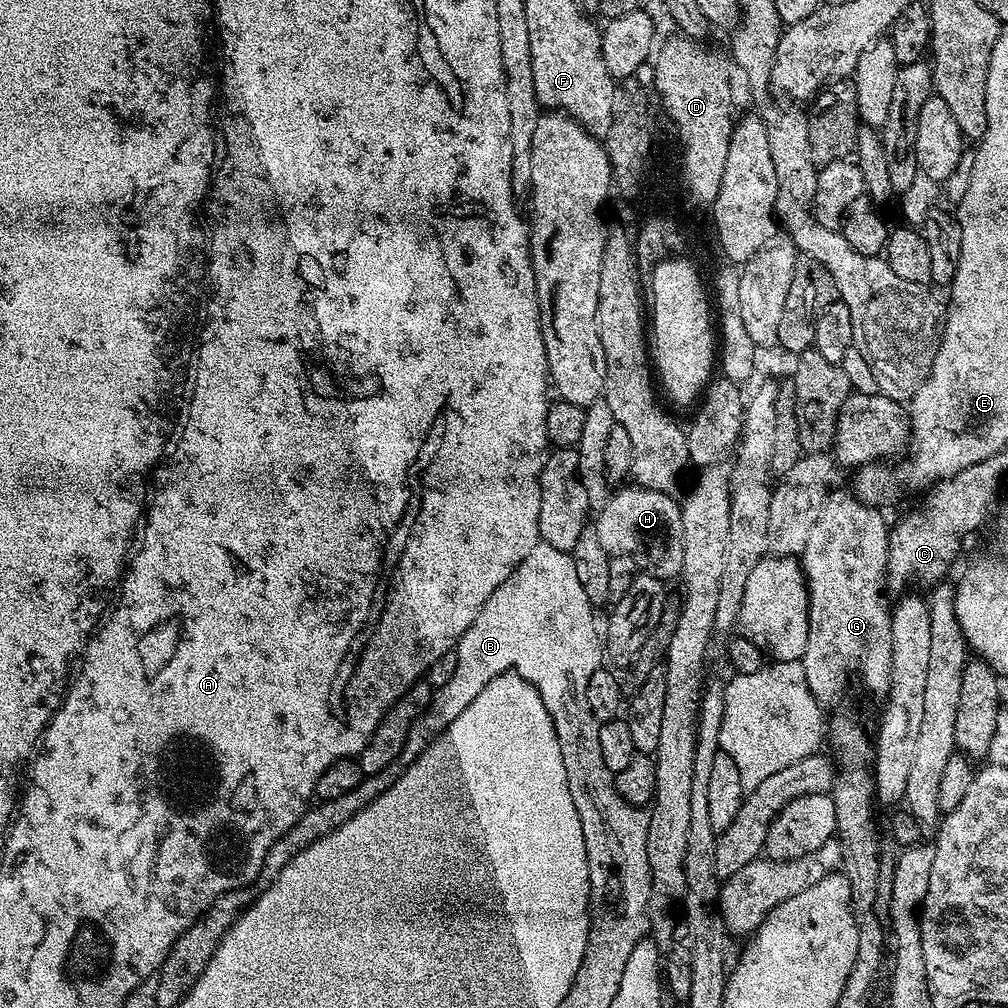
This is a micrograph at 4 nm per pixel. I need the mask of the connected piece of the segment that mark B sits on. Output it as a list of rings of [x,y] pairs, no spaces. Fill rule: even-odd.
[[[543,542],[536,544],[534,550],[530,550],[530,554],[522,558],[510,578],[506,578],[506,582],[502,582],[502,586],[498,586],[498,590],[494,590],[490,598],[486,598],[486,606],[478,610],[478,618],[474,618],[466,634],[462,634],[454,649],[454,674],[450,677],[450,682],[446,682],[446,686],[433,691],[432,701],[416,719],[414,726],[410,726],[406,746],[402,746],[399,767],[409,768],[431,746],[432,741],[448,729],[450,722],[454,722],[454,718],[458,718],[458,714],[462,714],[462,710],[466,710],[466,706],[470,706],[470,702],[474,702],[474,698],[482,694],[484,687],[503,672],[514,671],[522,679],[536,685],[546,706],[548,721],[558,734],[588,732],[590,710],[586,702],[586,686],[590,682],[590,674],[594,674],[606,660],[606,644],[602,639],[601,629],[600,632],[596,629],[596,616],[592,611],[594,605],[578,582],[571,555],[562,550],[554,550],[554,546]]]

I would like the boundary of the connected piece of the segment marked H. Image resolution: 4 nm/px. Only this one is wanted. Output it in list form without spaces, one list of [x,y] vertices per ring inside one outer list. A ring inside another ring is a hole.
[[[620,486],[609,495],[604,508],[599,509],[594,527],[597,530],[599,541],[612,556],[629,556],[634,558],[637,569],[641,573],[656,576],[658,579],[668,582],[670,578],[679,577],[682,570],[682,550],[684,539],[682,538],[682,514],[681,505],[671,499],[669,493],[650,490],[639,486]]]

